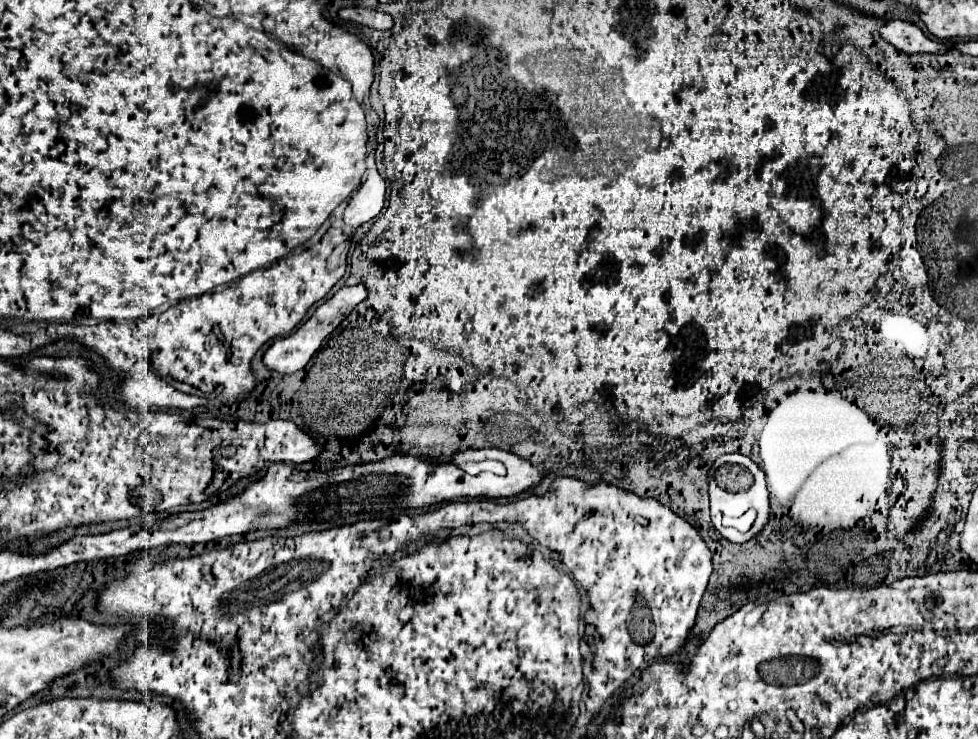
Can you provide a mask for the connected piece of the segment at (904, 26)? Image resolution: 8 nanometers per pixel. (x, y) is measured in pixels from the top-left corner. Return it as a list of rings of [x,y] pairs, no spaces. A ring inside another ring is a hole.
[[[887,20],[885,26],[879,30],[881,38],[893,44],[897,50],[905,54],[917,54],[917,52],[943,52],[941,44],[937,40],[927,38],[921,28],[907,20]]]

